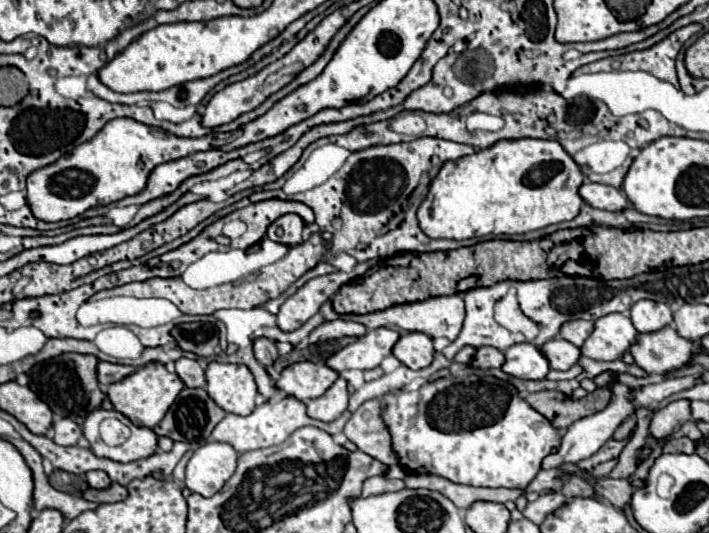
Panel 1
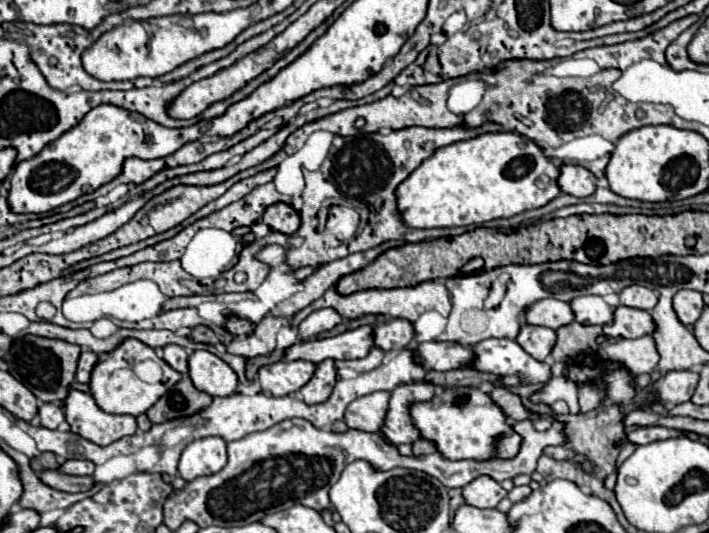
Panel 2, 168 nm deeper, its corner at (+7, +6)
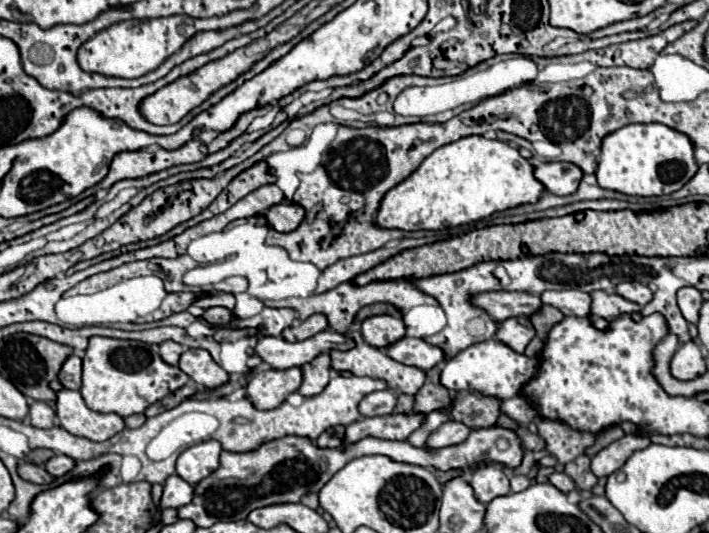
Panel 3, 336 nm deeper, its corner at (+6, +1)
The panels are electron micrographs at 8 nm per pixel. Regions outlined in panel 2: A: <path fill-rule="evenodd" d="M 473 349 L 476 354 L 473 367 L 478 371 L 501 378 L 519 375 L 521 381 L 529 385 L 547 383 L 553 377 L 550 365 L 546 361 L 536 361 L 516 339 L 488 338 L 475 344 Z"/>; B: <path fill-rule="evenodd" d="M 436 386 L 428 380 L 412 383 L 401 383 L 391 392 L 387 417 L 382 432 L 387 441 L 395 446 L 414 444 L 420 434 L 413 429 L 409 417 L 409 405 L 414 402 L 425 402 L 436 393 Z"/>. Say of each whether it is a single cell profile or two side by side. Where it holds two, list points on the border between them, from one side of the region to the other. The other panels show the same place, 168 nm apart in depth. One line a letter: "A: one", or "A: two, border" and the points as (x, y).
A: one
B: one

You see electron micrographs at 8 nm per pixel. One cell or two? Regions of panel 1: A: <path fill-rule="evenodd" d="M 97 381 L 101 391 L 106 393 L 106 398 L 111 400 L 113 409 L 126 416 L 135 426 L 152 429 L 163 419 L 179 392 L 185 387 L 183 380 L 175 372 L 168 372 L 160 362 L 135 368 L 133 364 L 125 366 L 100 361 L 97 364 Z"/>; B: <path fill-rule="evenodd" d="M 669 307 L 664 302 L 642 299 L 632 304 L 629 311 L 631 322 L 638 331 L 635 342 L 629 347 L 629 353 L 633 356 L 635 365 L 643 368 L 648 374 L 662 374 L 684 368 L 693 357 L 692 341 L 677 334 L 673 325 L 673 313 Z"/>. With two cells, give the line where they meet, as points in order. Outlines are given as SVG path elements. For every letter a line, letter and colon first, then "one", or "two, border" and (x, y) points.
A: two, border (136, 369), (112, 383), (105, 391)
B: two, border (672, 324), (663, 326), (656, 331), (638, 333)

